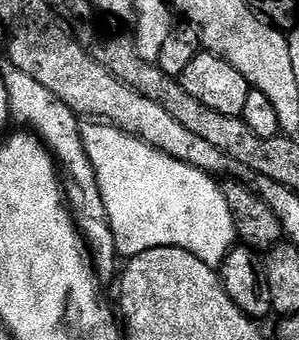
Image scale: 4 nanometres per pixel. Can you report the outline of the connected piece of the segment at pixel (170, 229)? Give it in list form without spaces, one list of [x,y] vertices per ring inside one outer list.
[[[99,120],[85,121],[80,127],[80,135],[82,136],[82,144],[86,148],[86,156],[90,156],[90,164],[94,168],[94,176],[98,180],[98,192],[102,192],[102,204],[106,204],[106,216],[110,220],[110,228],[114,232],[116,253],[121,259],[133,258],[150,248],[173,246],[198,256],[198,260],[202,260],[202,264],[207,266],[219,268],[224,263],[225,256],[232,251],[233,246],[237,245],[238,239],[234,228],[234,216],[230,212],[230,204],[226,204],[226,196],[221,183],[213,175],[202,172],[185,162],[174,160],[174,156],[166,156],[166,152],[158,152],[158,148],[150,148],[150,144],[146,144],[142,140],[138,140],[134,136],[130,136],[126,132],[122,132],[118,128],[109,126]]]

